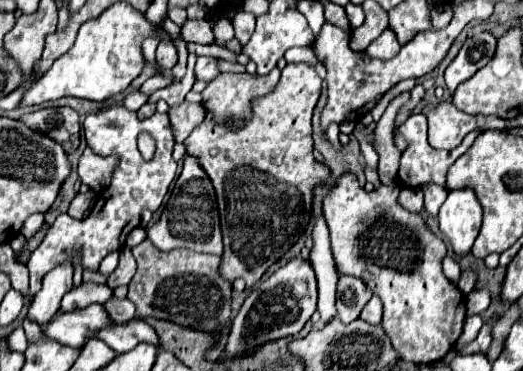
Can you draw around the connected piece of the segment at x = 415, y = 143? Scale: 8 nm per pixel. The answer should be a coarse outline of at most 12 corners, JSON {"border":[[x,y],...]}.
{"border":[[424,115],[398,129],[408,141],[398,183],[444,187],[446,173],[478,137],[466,135],[456,149],[428,145]]}

